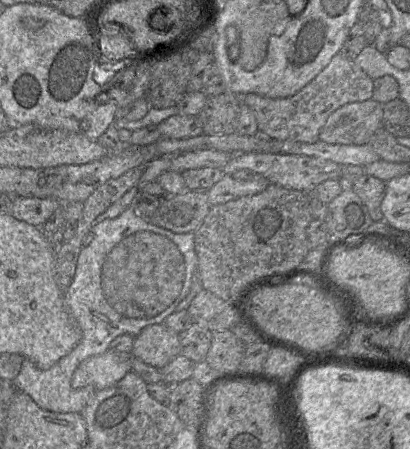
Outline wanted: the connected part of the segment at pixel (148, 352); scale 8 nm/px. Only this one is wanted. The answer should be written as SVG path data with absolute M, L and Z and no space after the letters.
M164 323L149 325L134 338L132 356L157 369L162 369L179 355L179 334Z

